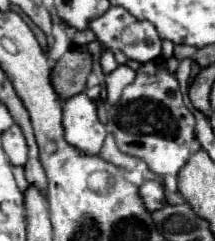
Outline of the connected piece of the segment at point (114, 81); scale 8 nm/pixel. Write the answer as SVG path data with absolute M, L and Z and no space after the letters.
M119 66L117 70L113 70L107 76L107 100L109 104L115 104L121 98L121 92L127 84L131 84L135 80L135 70L131 70L129 66Z

